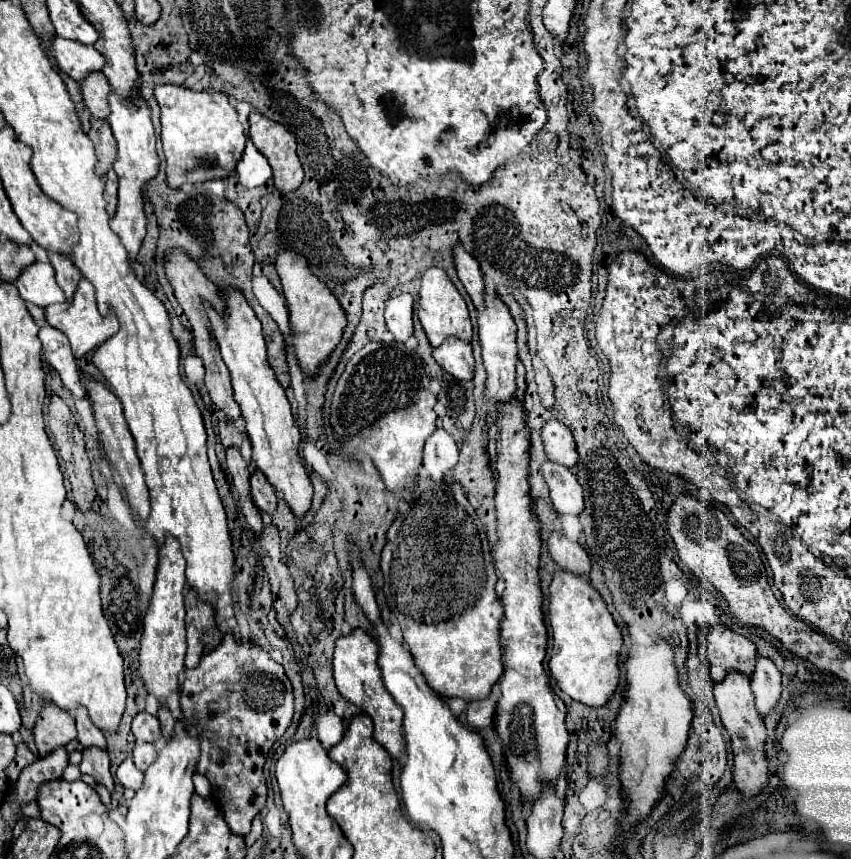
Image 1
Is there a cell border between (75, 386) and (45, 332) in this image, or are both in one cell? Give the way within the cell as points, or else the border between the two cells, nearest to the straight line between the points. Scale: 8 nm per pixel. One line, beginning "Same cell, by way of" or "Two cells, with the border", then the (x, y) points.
Same cell, by way of (74, 386), (70, 382), (50, 356)

